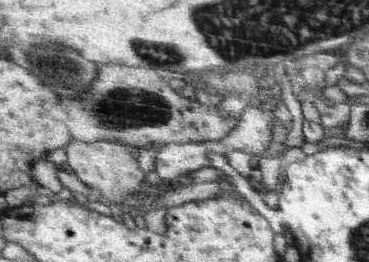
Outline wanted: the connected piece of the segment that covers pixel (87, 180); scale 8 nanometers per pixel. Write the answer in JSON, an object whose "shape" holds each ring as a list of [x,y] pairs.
{"shape":[[[73,139],[65,150],[68,155],[66,163],[83,183],[100,191],[103,201],[121,204],[128,195],[139,197],[147,192],[144,181],[146,173],[138,164],[136,150],[122,141],[106,140],[88,143],[81,139]]]}

